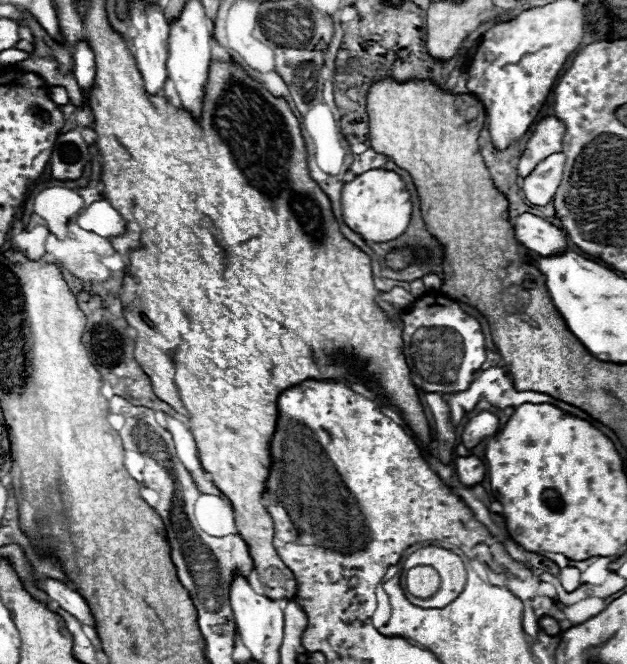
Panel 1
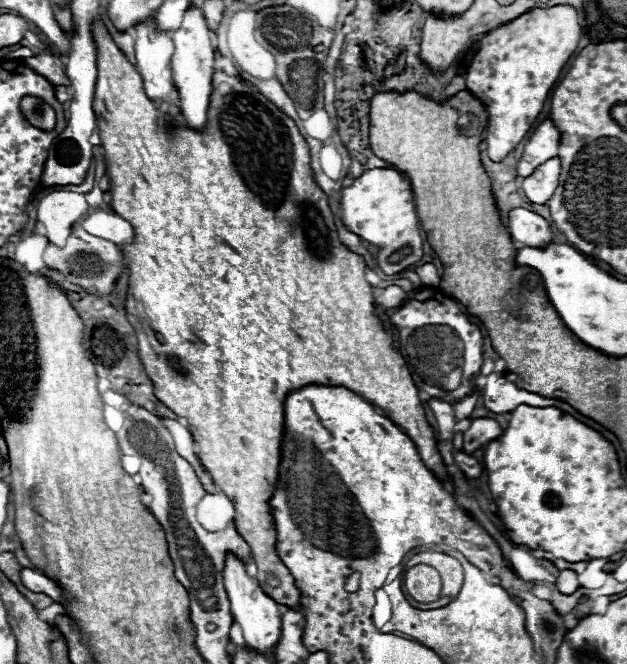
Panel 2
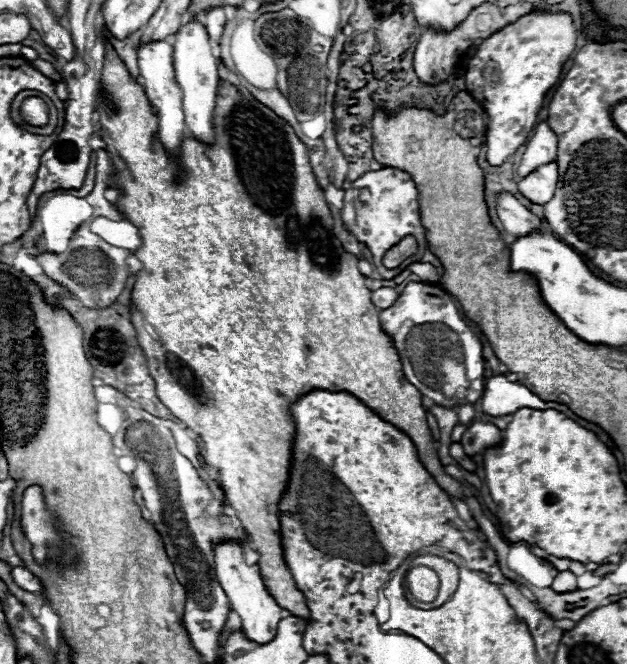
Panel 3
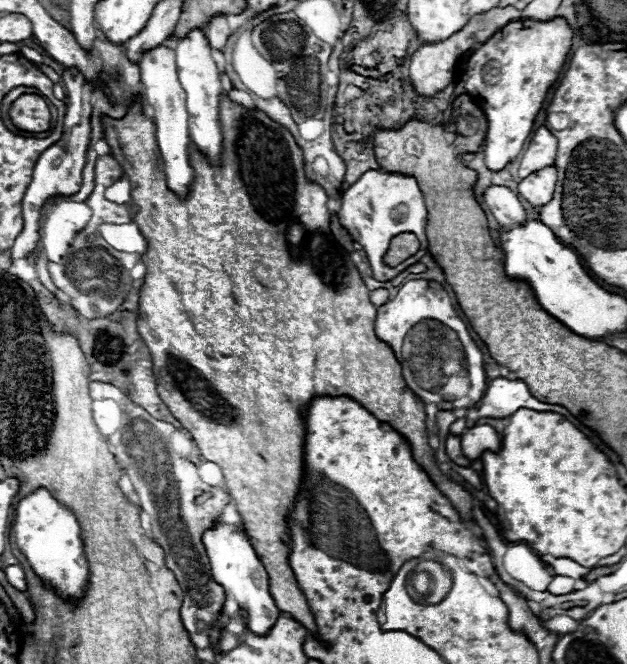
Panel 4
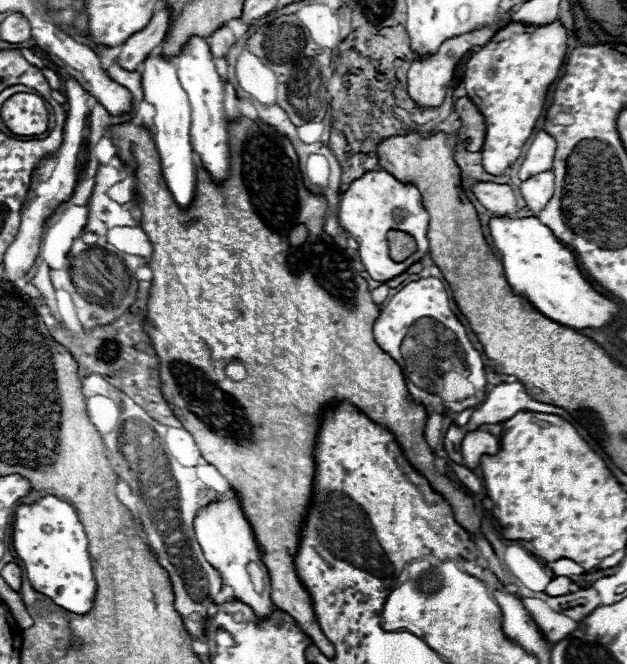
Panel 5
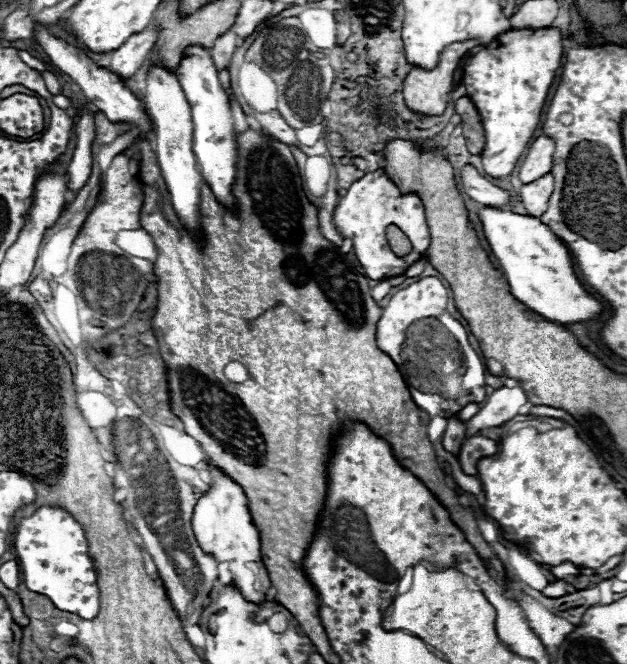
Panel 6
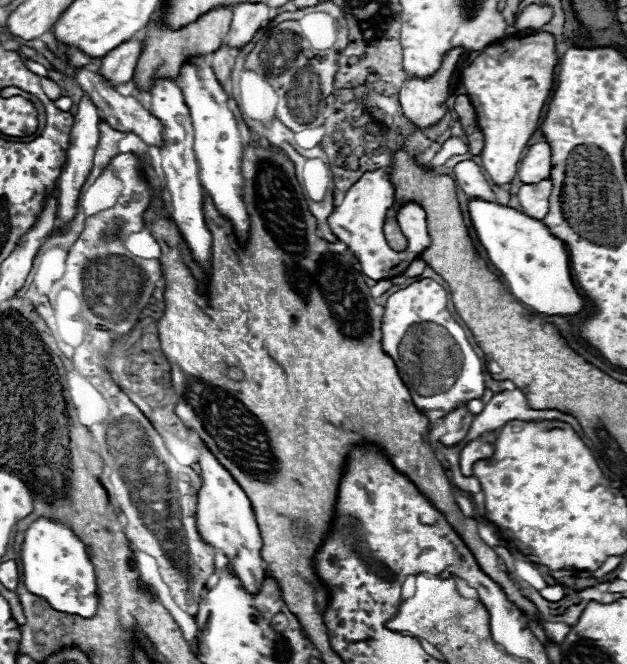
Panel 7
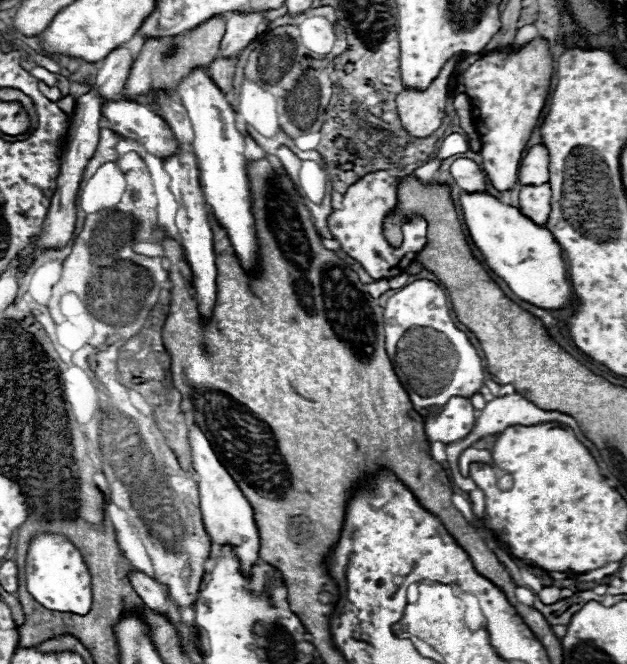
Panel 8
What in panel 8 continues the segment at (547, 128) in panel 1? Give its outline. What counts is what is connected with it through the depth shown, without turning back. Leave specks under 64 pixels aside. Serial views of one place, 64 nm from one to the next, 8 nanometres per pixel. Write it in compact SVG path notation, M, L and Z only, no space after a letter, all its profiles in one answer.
M542 144L532 146L520 162L518 182L522 186L536 186L548 182L548 150Z

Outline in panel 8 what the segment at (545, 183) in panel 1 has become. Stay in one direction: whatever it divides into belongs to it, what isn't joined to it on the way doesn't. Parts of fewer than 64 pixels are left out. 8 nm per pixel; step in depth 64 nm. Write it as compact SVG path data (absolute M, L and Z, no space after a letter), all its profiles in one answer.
M550 184L522 186L520 188L520 212L534 224L544 226L550 216Z

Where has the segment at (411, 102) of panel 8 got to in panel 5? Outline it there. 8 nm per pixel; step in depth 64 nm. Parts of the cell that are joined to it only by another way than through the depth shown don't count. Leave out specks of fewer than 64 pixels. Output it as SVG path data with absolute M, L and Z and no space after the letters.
M472 30L468 34L462 34L458 38L450 38L446 40L440 50L432 56L432 58L424 58L424 60L414 60L410 70L408 70L408 96L412 98L414 104L420 104L422 108L438 108L442 106L444 98L446 98L446 90L450 88L452 80L454 80L454 68L460 62L460 58L472 48L472 46L484 46L490 38L494 36L494 30Z

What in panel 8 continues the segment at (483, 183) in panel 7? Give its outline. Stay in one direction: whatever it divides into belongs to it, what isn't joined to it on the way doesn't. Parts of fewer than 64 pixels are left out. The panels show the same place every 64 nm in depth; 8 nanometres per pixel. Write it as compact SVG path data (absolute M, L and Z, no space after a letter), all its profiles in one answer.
M458 158L450 166L450 174L456 184L466 192L482 192L486 190L486 180L482 168L470 158Z

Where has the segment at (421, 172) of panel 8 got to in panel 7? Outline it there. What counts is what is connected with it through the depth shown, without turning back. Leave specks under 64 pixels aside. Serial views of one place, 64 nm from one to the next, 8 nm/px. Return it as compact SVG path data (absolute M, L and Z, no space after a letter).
M452 136L452 138L448 138L448 140L442 144L440 152L426 164L426 168L430 168L430 170L440 168L440 166L444 166L444 162L446 162L450 156L454 156L454 154L466 154L466 152L468 152L468 144L466 144L462 138Z

